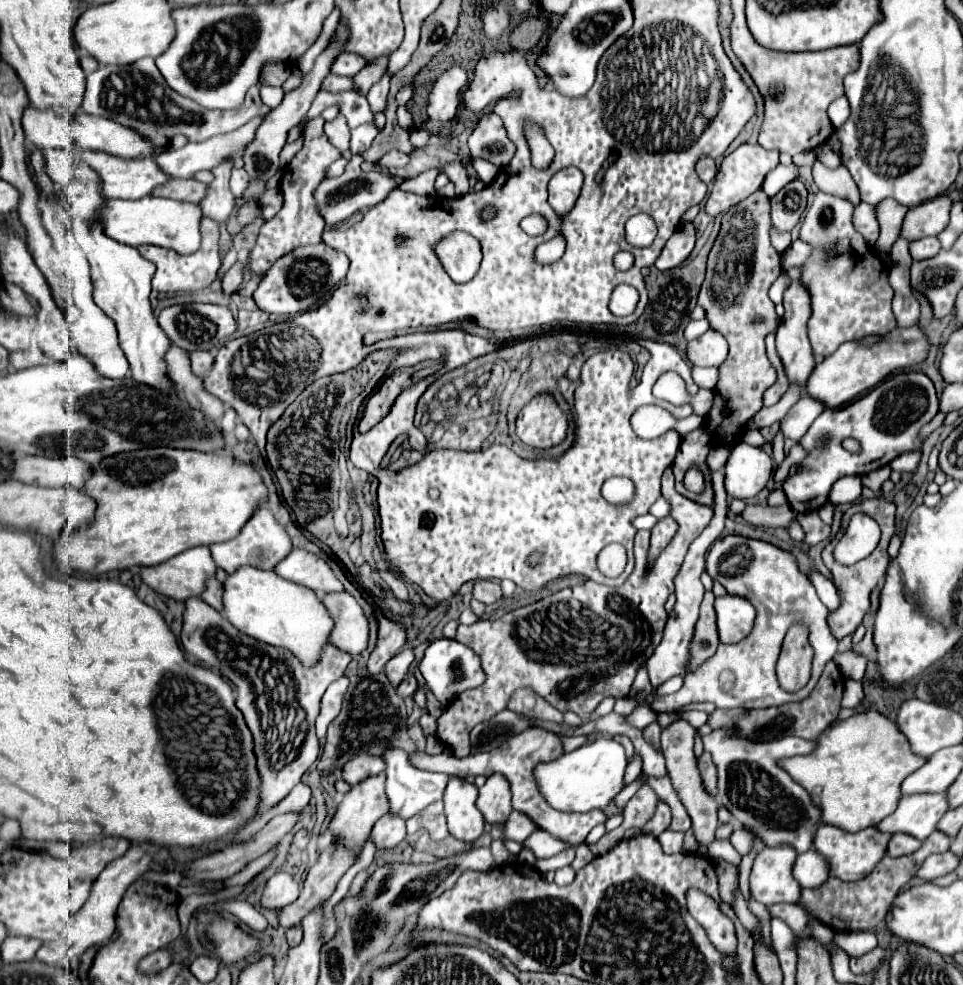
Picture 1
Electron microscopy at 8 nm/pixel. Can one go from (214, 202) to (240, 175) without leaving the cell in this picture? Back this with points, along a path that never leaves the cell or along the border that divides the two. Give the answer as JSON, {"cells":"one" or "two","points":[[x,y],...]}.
{"cells":"two","points":[[235,165],[231,173],[230,188],[232,189],[234,196],[236,196],[236,198],[240,200]]}

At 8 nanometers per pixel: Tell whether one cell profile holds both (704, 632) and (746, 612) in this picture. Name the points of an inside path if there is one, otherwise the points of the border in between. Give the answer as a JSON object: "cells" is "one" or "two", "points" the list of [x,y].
{"cells":"two","points":[[717,597],[714,602],[714,608],[717,616],[717,629],[721,643]]}

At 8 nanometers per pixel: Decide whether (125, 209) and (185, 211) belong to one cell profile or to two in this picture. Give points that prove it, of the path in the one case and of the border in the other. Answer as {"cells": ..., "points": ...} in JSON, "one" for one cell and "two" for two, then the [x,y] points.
{"cells":"one","points":[[157,218]]}

